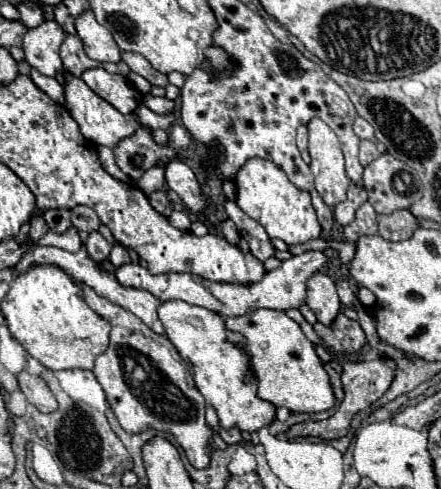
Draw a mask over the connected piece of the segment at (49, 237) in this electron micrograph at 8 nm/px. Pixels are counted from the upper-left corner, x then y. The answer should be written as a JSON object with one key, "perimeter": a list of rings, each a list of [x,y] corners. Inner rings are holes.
{"perimeter":[[[71,227],[67,233],[63,235],[57,235],[53,231],[49,231],[47,235],[43,235],[37,245],[55,245],[59,249],[65,249],[65,251],[77,251],[79,249],[79,233],[75,227]]]}

